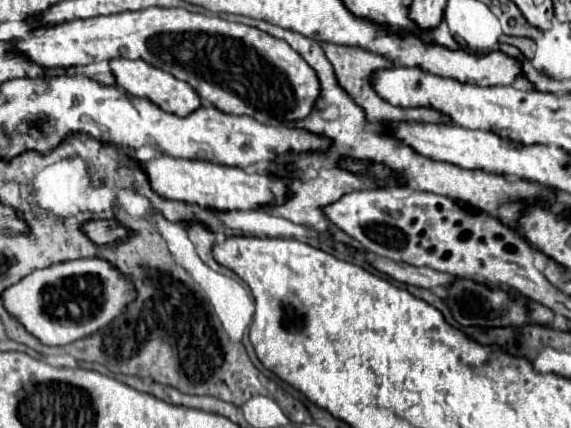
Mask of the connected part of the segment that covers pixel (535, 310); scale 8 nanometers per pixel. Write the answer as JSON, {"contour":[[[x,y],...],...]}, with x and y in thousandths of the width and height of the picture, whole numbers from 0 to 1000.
{"contour":[[[923,703],[923,727],[926,727],[926,745],[933,750],[933,755],[961,755],[961,750],[968,750],[972,745],[972,731],[961,722],[961,717],[954,717],[954,713],[947,713],[947,708],[940,708],[940,703]]]}

